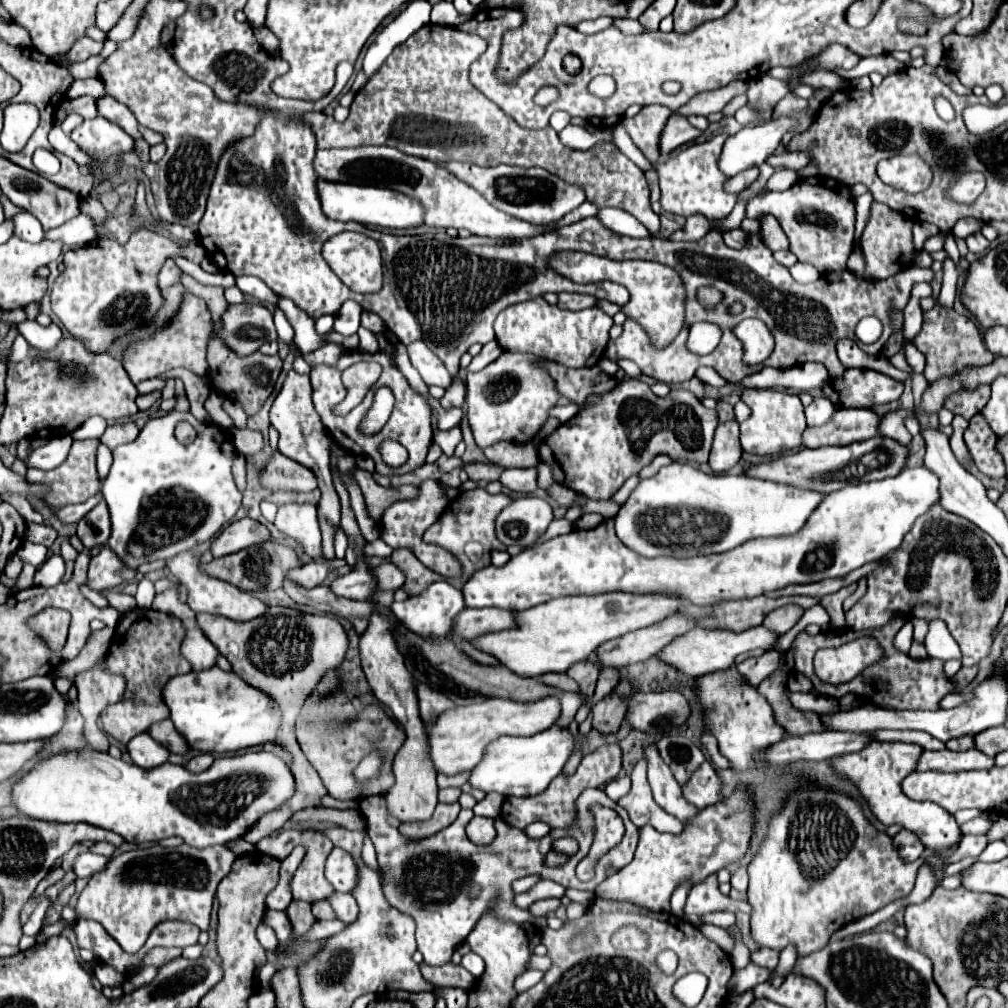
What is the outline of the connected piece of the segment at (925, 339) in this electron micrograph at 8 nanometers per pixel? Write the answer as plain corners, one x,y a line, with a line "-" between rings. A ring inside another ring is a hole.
935,302
935,306
931,310
923,312
923,326
921,326
921,332
913,338
913,346
927,360
927,366
925,366
925,372
923,372
927,382
935,382
941,376
955,374
965,366
991,364
993,358
995,358
983,346
983,340
981,340
981,334
977,330
977,326
967,316
961,316
953,308
945,308
939,302

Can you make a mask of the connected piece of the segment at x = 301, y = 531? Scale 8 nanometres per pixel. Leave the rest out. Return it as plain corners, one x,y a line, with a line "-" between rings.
283,504
277,512
275,526
293,540
299,540
305,546
305,554
313,560
321,558
321,530
315,504

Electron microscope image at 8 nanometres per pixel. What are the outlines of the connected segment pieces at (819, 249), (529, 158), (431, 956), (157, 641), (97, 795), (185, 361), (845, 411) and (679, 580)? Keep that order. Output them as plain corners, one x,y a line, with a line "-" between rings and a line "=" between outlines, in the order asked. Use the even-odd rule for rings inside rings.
823,176
801,178
785,192
769,192
749,200
746,217
756,219
760,214
775,214
789,238
789,250
799,262
809,262
819,272
845,268
855,240
855,198
843,182
=
427,24
421,30
417,30
407,42
403,42
403,46
399,46
387,58
381,70
373,74
373,78
369,78
367,84
355,94
349,118
345,122
335,122
333,116
323,112
307,112
303,114
301,122
315,132
317,148
335,148
335,146
355,148
365,144
381,144
381,146
395,146
405,154
419,156
431,162
457,160
479,166
497,166
497,164
513,164
521,168
539,166
559,176
561,180
583,188
587,200
597,204
599,208
615,206
631,212
639,222
645,224
649,234
655,236
659,232
659,216
651,210
649,186
645,174
637,164
633,164
625,154
621,154
615,148
615,144
599,142
585,152
571,150
561,144
557,132
549,126
543,130
527,130
517,126
513,118
503,116
503,112
491,100
487,100
483,94
479,94
479,90
475,90
475,86
471,86
469,66
471,62
475,62
475,58
479,58
485,46
487,42
483,42
483,38
459,32
453,26
=
587,788
577,800
579,828
551,830
541,840
531,840
519,828
513,828
507,822
503,822
501,818
497,818
495,820
497,838
491,846
477,846
467,838
465,826
473,818
471,810
461,810
459,818
451,826
447,826
439,834
425,838
417,844
407,842
399,834
397,828
387,824
387,804
381,794
371,796
367,802
363,802
361,810
367,818
367,834
369,834
371,842
377,846
379,866
385,870
387,886
383,888
383,892
385,892
387,900
391,902
391,906
395,906
397,910
411,914
415,918
415,922
417,922
417,950
423,954
423,960
431,966
441,966
441,964
449,962
451,954
455,952
455,946
467,938
467,934
475,928
479,918
483,914
487,914
487,910
493,912
497,920
511,920
517,924
533,922
533,924
539,924
541,928
545,926
545,918
535,920
529,914
529,910
519,910
517,906
513,906
513,890
511,890
513,880
523,878
523,876
541,876
541,878
551,878
559,884
577,884
577,890
593,892
607,878
607,872
611,868
621,870
623,866
627,866
627,862
631,862
637,842
639,842
639,828
629,820
629,814
616,802
611,802
599,788
-
593,804
615,807
618,814
623,814
627,832
625,832
623,842
617,848
613,848
611,852
607,852
601,858
601,862
597,864
597,878
593,878
591,882
579,882
579,878
575,876
575,866
579,864
579,860
583,860
587,856
594,838
594,822
593,814
591,814
-
567,836
575,838
579,844
579,850
573,856
573,862
567,862
561,868
547,868
543,864
543,856
549,852
549,846
557,838
567,838
-
471,882
479,882
483,888
483,892
477,900
467,898
467,890
469,890
=
135,608
119,620
115,628
113,642
107,652
107,670
125,678
127,688
123,700
109,704
101,712
101,724
107,734
117,738
121,744
127,744
129,738
147,732
155,722
169,718
169,710
161,698
161,690
169,678
189,672
191,664
181,656
179,642
183,640
183,624
175,616
157,612
151,608
=
81,748
41,758
13,782
11,800
17,812
31,820
87,822
113,830
135,844
181,836
189,846
207,848
241,838
263,814
279,808
293,792
295,780
289,766
271,752
215,758
211,768
191,774
169,762
143,770
109,754
=
185,292
181,310
175,316
175,320
171,322
171,326
161,330
159,334
155,334
149,340
135,342
125,352
123,366
135,384
155,378
157,374
163,374
173,368
189,368
195,374
205,374
207,372
205,352
207,352
207,342
211,338
211,330
213,330
213,322
211,322
211,314
207,310
207,304
201,298
195,298
=
839,408
823,426
807,428
803,432
805,448
847,446
877,436
879,416
865,408
=
919,466
903,470
893,478
845,486
843,490
825,494
795,536
755,538
723,554
693,558
645,558
623,546
613,530
613,518
605,518
593,530
573,530
527,548
503,566
491,564
477,570
463,586
463,598
467,608
495,606
507,610
527,610
559,596
605,592
667,594
685,598
697,606
755,598
789,584
837,578
867,562
877,562
901,544
915,518
925,514
935,502
939,502
939,480

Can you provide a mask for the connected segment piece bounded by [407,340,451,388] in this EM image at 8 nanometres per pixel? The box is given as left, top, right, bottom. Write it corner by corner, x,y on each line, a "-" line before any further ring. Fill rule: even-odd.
421,340
411,342
407,346
407,354
409,354
413,368
421,374
421,378
425,380
427,386
435,384
435,386
447,388
451,384
451,378
449,378
445,364
425,346
425,342
421,342

